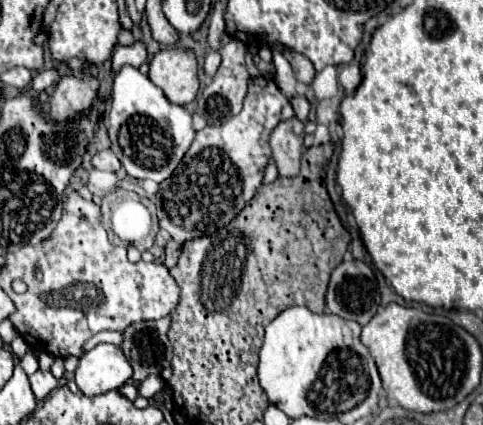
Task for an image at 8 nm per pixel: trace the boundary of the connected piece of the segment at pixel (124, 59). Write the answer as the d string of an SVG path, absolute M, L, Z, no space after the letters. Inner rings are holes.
M134 42L132 46L116 46L114 56L112 56L112 66L114 70L120 70L124 64L132 64L134 68L140 68L140 64L146 62L146 46L142 42Z

